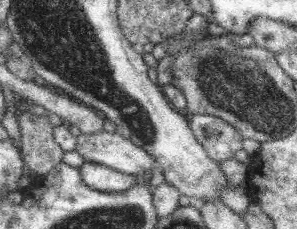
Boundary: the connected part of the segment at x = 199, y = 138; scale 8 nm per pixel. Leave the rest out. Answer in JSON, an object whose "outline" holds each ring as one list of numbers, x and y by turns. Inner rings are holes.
{"outline":[[188,115,189,126,196,141,212,161,222,162,242,149,243,137,229,123,215,115]]}

